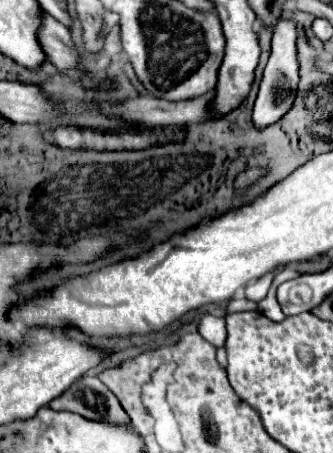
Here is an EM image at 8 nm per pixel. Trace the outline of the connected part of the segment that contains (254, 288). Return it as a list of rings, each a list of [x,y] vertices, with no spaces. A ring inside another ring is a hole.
[[[268,272],[268,274],[262,276],[258,282],[248,284],[248,286],[246,286],[246,298],[248,298],[248,300],[254,300],[254,302],[260,302],[262,298],[266,298],[272,280],[274,280],[274,272]]]

